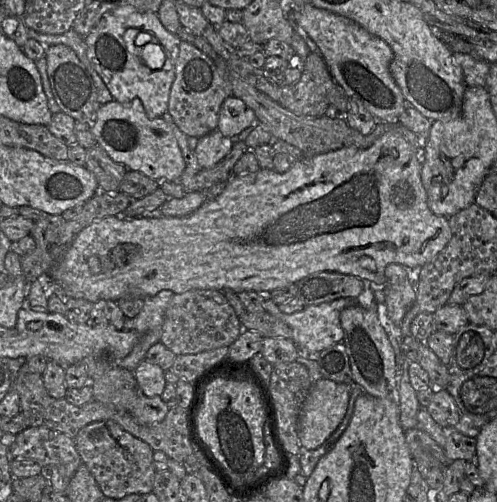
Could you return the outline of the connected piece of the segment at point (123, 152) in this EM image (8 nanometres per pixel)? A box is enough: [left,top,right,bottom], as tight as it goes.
[90,98,185,183]

